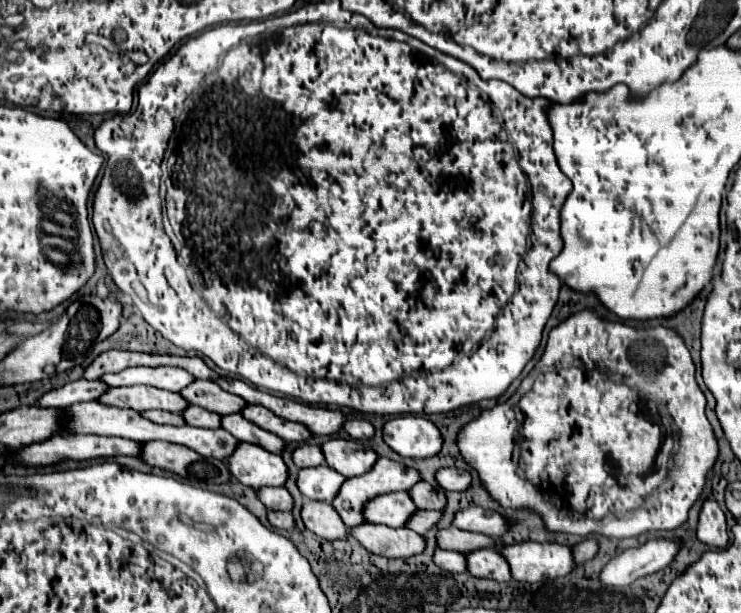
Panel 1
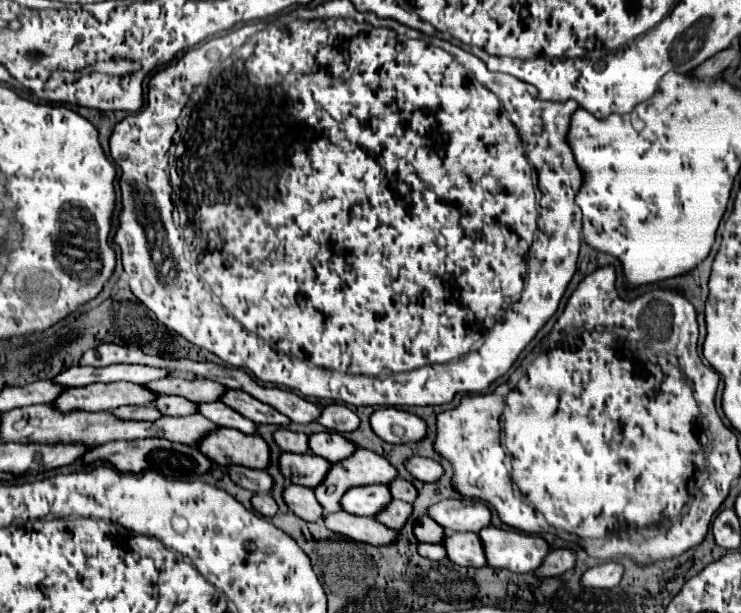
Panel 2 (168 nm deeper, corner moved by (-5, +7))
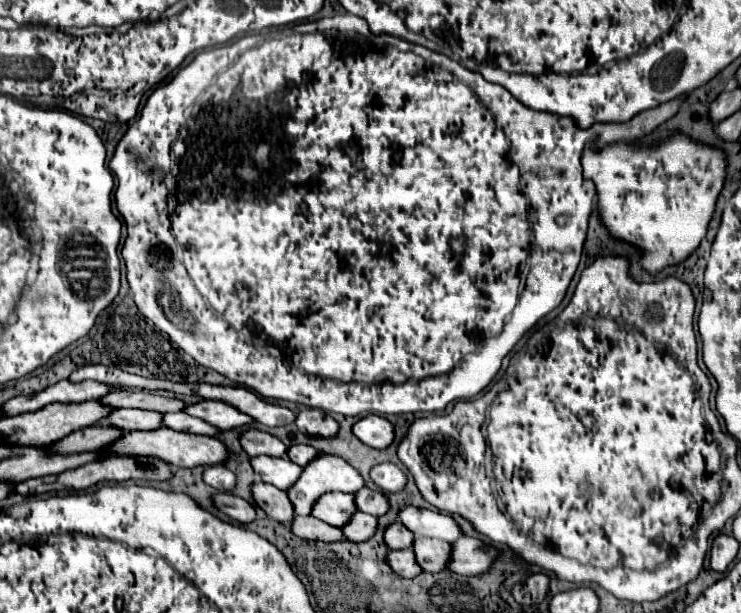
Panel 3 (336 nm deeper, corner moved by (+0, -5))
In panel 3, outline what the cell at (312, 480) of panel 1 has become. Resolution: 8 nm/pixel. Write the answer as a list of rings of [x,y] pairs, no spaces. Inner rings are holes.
[[[255,456],[251,458],[251,466],[263,482],[273,484],[279,490],[291,488],[291,484],[295,484],[295,478],[299,478],[299,472],[303,470],[297,464],[291,464],[291,460],[287,460],[285,456],[283,458]]]

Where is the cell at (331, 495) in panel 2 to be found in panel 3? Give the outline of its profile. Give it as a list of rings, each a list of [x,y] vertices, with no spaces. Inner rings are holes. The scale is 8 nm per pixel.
[[[319,454],[307,466],[303,466],[299,480],[287,490],[287,496],[295,508],[295,514],[309,516],[311,504],[315,504],[315,500],[325,492],[355,494],[363,486],[361,474],[343,458]]]

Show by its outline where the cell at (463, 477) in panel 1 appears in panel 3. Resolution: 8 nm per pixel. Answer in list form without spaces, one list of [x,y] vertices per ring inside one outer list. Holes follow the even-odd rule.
[[[377,464],[371,468],[371,480],[383,492],[399,492],[405,486],[405,474],[395,464]]]

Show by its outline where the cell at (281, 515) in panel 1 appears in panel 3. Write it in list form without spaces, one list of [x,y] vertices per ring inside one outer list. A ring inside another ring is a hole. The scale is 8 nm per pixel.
[[[219,492],[219,494],[211,496],[211,500],[219,512],[223,512],[225,516],[229,516],[235,522],[245,524],[245,522],[255,520],[255,506],[239,496],[235,496],[235,494]]]

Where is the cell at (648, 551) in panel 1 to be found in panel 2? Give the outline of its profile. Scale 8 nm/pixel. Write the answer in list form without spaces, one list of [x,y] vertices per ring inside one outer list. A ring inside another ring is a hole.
[[[604,562],[604,564],[598,564],[590,570],[586,570],[580,578],[580,582],[584,586],[590,586],[590,588],[614,588],[620,584],[624,576],[624,566],[620,562]]]

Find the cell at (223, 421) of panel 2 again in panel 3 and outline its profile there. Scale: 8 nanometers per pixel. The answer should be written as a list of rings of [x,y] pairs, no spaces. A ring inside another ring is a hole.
[[[185,412],[175,414],[163,414],[161,426],[177,430],[177,432],[189,432],[189,434],[203,434],[203,436],[215,436],[219,430],[211,428],[211,424],[203,424],[203,420],[195,420],[193,416],[187,416]]]

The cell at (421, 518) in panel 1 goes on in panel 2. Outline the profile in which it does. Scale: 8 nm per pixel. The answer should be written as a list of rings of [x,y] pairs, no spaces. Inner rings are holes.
[[[394,500],[392,504],[388,504],[388,508],[384,512],[380,512],[378,520],[382,524],[386,524],[388,528],[400,530],[400,528],[406,526],[406,522],[410,520],[410,516],[412,516],[412,504],[402,502],[402,500]]]

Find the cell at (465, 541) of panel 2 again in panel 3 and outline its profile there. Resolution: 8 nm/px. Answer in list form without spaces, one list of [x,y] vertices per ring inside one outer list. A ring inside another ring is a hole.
[[[415,538],[413,552],[423,572],[441,572],[445,570],[443,564],[447,564],[447,552],[451,552],[451,546],[439,538]]]

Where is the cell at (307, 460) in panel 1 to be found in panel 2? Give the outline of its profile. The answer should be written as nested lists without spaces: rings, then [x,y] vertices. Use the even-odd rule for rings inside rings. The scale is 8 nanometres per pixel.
[[[280,428],[274,432],[274,440],[280,446],[282,452],[294,452],[294,454],[304,454],[310,452],[308,448],[308,436],[300,432],[290,432],[286,428]]]

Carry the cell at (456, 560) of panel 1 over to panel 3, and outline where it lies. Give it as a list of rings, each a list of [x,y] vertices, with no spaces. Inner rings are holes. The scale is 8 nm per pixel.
[[[391,550],[387,554],[387,564],[401,578],[415,578],[421,574],[421,568],[415,564],[415,554],[411,550]]]

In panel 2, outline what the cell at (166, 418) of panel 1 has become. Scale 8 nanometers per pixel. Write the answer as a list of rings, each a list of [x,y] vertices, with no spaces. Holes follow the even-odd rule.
[[[154,404],[120,406],[114,410],[114,414],[122,420],[158,420],[158,418],[162,418],[162,412]]]

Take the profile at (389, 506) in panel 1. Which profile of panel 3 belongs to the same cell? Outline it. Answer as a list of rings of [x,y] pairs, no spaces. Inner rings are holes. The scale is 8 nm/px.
[[[327,492],[321,496],[311,510],[311,516],[317,520],[331,524],[331,526],[343,526],[347,520],[351,520],[351,514],[357,512],[353,494],[343,494],[343,492]]]

